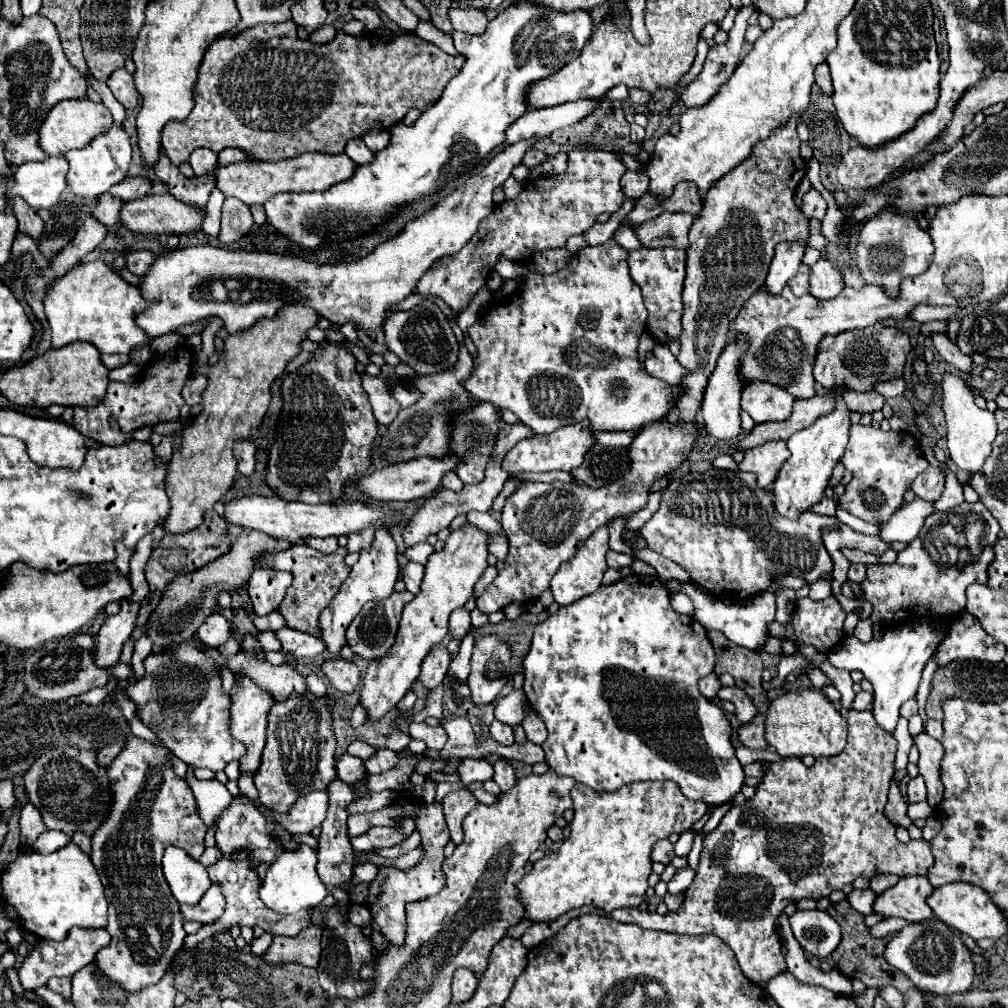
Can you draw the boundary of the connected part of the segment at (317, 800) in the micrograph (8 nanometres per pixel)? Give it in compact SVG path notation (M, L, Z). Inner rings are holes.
M312 791L308 795L302 795L296 799L296 803L282 815L272 813L270 809L258 805L260 813L266 815L266 819L276 821L280 827L284 827L292 835L310 833L316 825L320 825L326 817L328 809L328 791Z

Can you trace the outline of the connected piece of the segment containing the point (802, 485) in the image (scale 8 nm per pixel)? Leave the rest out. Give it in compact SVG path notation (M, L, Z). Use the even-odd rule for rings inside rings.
M834 387L832 393L836 395L836 407L828 415L820 415L820 419L816 419L816 423L812 423L812 427L800 429L786 441L788 449L792 453L786 461L790 471L784 471L784 467L782 467L774 481L774 497L776 497L774 503L776 503L778 513L784 517L794 519L794 517L798 517L800 511L810 509L814 503L818 503L824 497L824 489L828 485L832 469L840 461L840 457L844 455L844 449L848 445L850 411L848 411L848 407L844 407L844 399L840 399L840 395L844 391L848 391L848 389Z

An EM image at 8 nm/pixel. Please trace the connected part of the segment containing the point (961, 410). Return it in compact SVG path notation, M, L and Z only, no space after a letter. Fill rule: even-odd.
M946 374L942 379L942 411L946 415L948 427L948 453L950 459L964 471L976 473L984 465L986 457L992 451L992 441L996 439L996 421L994 413L988 409L978 409L974 403L974 393L964 385L964 381L956 379L953 374Z

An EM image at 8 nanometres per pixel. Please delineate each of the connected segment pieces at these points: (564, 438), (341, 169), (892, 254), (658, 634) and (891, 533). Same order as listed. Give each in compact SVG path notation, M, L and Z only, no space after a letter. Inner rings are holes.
M572 423L568 427L556 429L550 435L532 435L528 439L522 439L508 451L508 455L502 461L502 469L506 473L546 473L546 471L572 471L578 467L586 455L586 451L594 445L592 431L588 429L588 423Z
M304 153L296 159L286 159L286 161L242 161L242 163L230 163L230 165L218 165L210 169L206 175L216 177L216 187L226 195L226 197L236 197L244 201L246 205L254 203L264 203L276 193L282 191L324 191L344 179L350 179L356 173L356 163L346 155L316 155L316 153Z
M878 213L870 217L860 235L856 245L856 265L860 269L860 275L870 285L882 285L890 291L888 295L898 293L898 283L904 277L922 275L928 269L928 263L932 263L934 245L926 231L920 229L918 221L912 215L900 215L900 213Z
M628 575L612 585L602 585L600 591L594 591L592 595L586 595L584 599L578 599L576 603L570 603L568 607L560 607L554 615L550 615L546 621L538 623L534 629L534 639L530 653L524 659L524 693L530 703L530 707L542 715L546 729L548 729L548 739L542 743L542 749L546 753L546 763L552 771L564 777L572 777L578 783L584 783L596 791L616 791L628 783L636 781L648 781L648 779L658 779L658 781L674 781L678 783L680 791L688 799L704 801L710 807L718 807L724 803L732 803L734 797L740 793L744 785L744 771L742 765L738 763L734 755L734 747L730 741L730 731L732 725L726 717L726 713L708 701L704 695L698 691L698 679L710 675L714 671L714 649L712 643L708 641L706 629L690 615L680 615L670 607L670 593L666 587L660 583L658 577L648 577L648 575Z
M914 499L912 503L906 503L904 507L900 507L888 523L882 525L882 531L880 531L880 537L886 541L886 543L892 543L892 541L904 541L904 543L910 543L924 519L932 513L932 503L930 501L924 501L924 499Z

